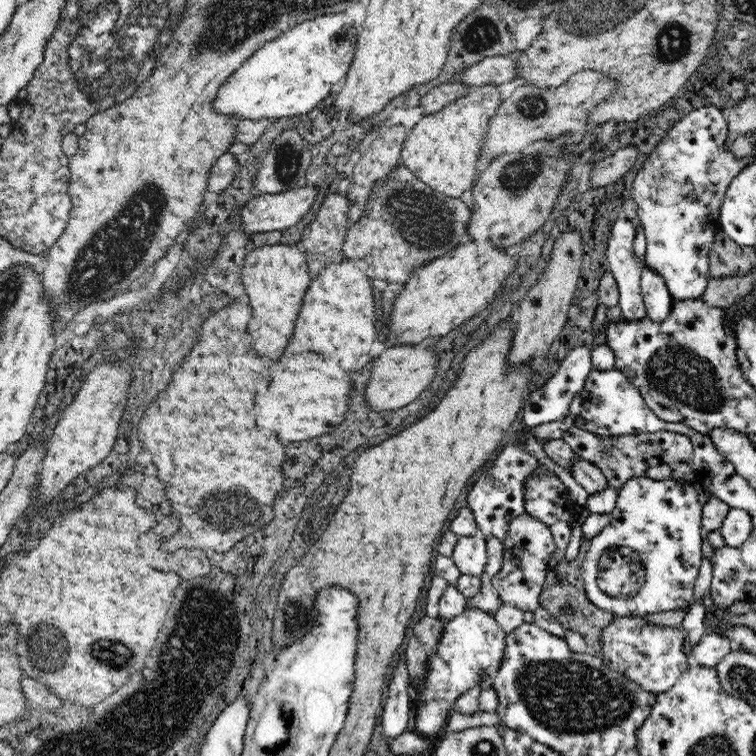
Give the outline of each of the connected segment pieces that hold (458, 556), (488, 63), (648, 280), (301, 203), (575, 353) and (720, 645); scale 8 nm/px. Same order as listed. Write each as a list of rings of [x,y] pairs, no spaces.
[[[482,534],[458,536],[451,559],[459,568],[460,574],[481,577],[487,562],[486,538]]]
[[[494,55],[483,58],[474,66],[466,66],[456,79],[470,86],[484,84],[504,84],[512,82],[516,76],[516,60],[509,55]]]
[[[647,266],[640,276],[640,293],[646,305],[648,319],[664,322],[670,317],[673,300],[667,284],[659,274]]]
[[[321,185],[314,187],[298,187],[295,189],[288,189],[281,193],[264,193],[258,194],[253,198],[240,212],[240,225],[239,228],[246,233],[252,232],[270,232],[275,230],[284,230],[298,224],[316,204],[318,198],[317,188]]]
[[[586,346],[574,348],[574,350],[564,358],[560,369],[548,379],[546,384],[537,391],[533,391],[530,397],[523,401],[523,430],[563,419],[570,408],[570,404],[572,404],[572,400],[574,400],[574,396],[576,396],[576,392],[588,386],[590,379],[588,373],[591,372],[592,369],[590,346],[588,346],[588,348],[586,348]]]
[[[705,632],[704,636],[689,648],[691,663],[706,667],[715,667],[734,646],[730,639],[720,634]]]

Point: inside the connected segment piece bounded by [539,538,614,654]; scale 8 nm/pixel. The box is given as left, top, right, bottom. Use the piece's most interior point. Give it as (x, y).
(563, 595)

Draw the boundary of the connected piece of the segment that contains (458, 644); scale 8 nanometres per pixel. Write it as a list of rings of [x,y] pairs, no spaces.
[[[471,603],[462,614],[445,624],[444,634],[436,646],[436,652],[428,658],[428,676],[420,688],[413,691],[412,709],[416,730],[423,736],[440,736],[447,718],[455,712],[455,700],[477,685],[478,674],[483,670],[494,678],[506,652],[507,633],[497,624],[494,614],[472,608]]]

